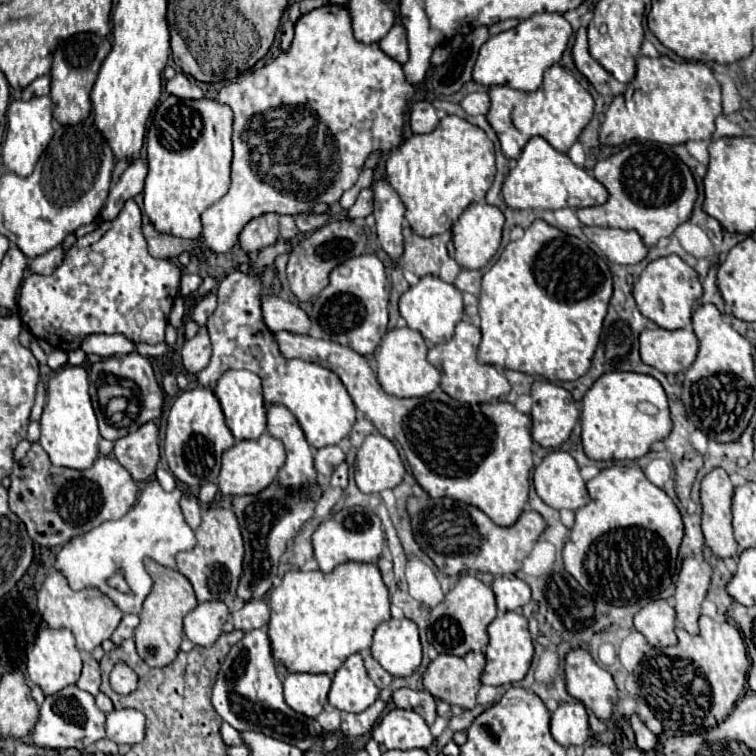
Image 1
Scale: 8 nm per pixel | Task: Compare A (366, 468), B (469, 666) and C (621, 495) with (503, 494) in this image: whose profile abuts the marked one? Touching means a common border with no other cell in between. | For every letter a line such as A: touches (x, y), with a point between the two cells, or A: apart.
A: touches (395, 445)
B: apart
C: apart

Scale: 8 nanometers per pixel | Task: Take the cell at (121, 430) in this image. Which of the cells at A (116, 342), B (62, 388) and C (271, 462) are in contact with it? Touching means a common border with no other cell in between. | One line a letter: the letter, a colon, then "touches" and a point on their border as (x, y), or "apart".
A: touches (119, 354)
B: touches (92, 404)
C: apart

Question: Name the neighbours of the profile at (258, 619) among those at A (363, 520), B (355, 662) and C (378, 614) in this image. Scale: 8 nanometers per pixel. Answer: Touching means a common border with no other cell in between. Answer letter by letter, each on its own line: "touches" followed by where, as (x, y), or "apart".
A: apart
B: apart
C: touches (270, 611)

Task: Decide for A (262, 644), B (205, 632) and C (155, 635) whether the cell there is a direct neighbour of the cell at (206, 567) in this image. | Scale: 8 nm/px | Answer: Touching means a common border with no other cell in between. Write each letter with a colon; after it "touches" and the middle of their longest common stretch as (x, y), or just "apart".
A: apart
B: touches (216, 600)
C: touches (190, 583)

